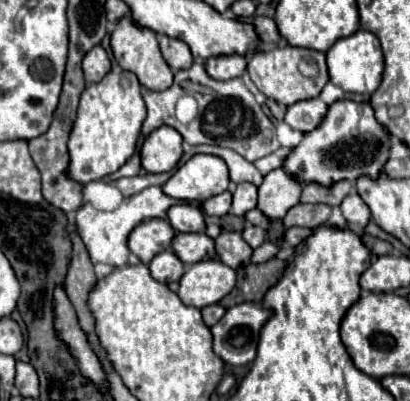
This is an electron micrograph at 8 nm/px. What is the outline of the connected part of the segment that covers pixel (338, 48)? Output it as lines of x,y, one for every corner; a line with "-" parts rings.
359,29
351,37
339,39
327,51
327,67
329,67
329,81
333,85
337,85
337,87
341,87
343,91
349,91
349,93
371,95
381,85
383,69
385,69
381,43
373,33
369,33
365,29

